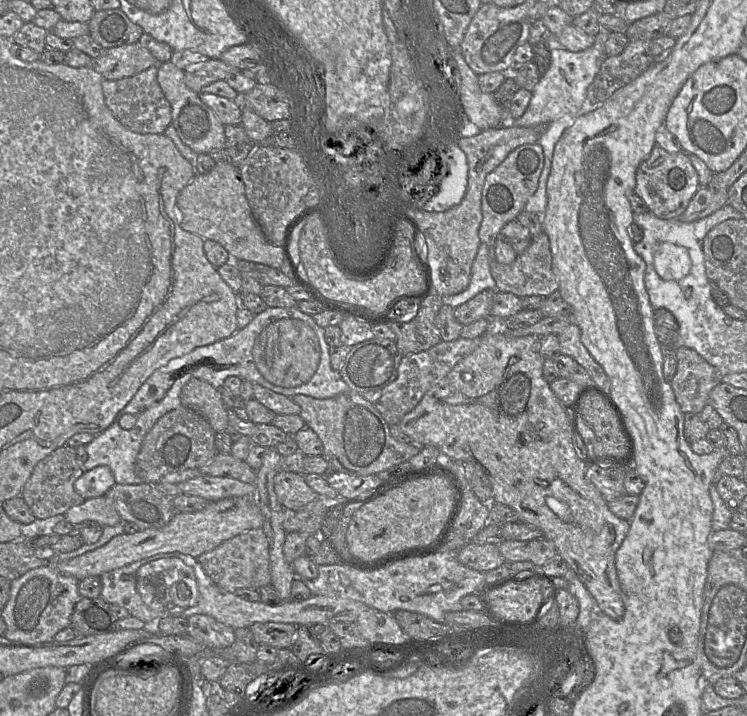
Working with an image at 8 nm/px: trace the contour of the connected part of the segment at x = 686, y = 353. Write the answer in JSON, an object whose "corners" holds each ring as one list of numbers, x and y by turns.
{"corners":[[683,345,676,349,677,371,670,384,683,414,700,414,709,394,722,382,720,371,695,350]]}

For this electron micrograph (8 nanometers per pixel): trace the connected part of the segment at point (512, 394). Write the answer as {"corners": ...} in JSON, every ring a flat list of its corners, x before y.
{"corners":[[493,326,481,336,477,348,457,363,453,369,436,385,430,388,422,397,415,408,407,413,399,423,400,428,413,440,413,444,420,446,434,445,442,454,442,462,470,462,481,465,488,476,493,492,493,501,511,507,518,515,518,520,530,523,538,527,543,537,551,541,556,549,557,555,561,557,570,569,583,582,599,610,614,620,621,620,625,607,622,600,622,592,615,567,615,554,630,530,630,521,615,516,608,508,600,491,586,478,586,466,575,454,571,442,571,427,566,408,560,403,550,388,550,384,543,377,543,365,545,358,540,353,540,337,508,336,502,327]]}

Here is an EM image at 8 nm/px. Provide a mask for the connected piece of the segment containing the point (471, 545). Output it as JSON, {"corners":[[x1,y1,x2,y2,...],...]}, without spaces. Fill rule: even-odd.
{"corners":[[468,542,458,550,457,560,468,568,484,573,505,563,498,545,476,542]]}

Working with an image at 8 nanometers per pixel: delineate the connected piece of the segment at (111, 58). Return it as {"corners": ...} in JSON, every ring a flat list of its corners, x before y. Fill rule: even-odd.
{"corners":[[136,42,106,49,100,57,94,59,92,67,105,80,119,80,159,64,148,49]]}

